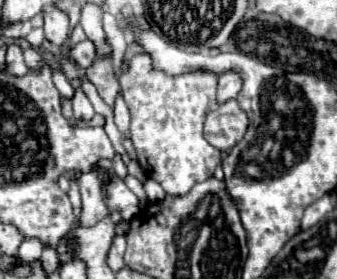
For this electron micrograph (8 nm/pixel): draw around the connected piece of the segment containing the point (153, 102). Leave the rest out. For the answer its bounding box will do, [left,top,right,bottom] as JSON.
[121,53,221,195]

